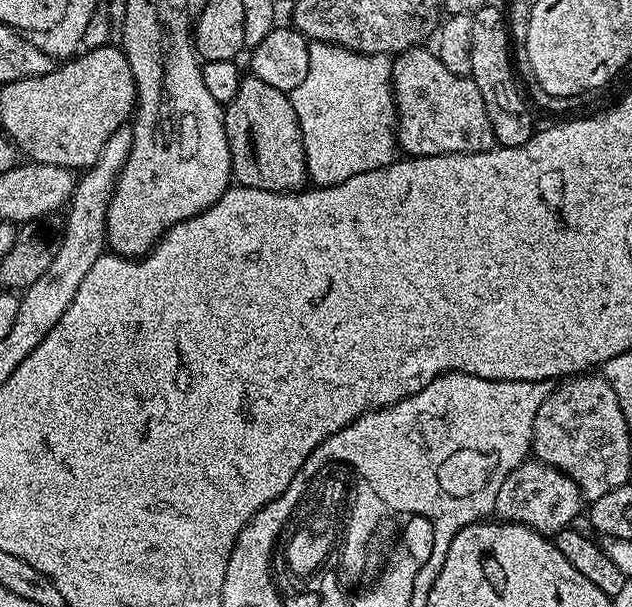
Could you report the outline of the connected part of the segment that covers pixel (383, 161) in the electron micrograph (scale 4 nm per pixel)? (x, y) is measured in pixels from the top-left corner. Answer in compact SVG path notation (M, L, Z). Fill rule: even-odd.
M325 41L311 42L308 50L310 51L310 67L306 70L306 79L302 79L302 83L298 83L298 87L292 89L290 96L292 98L292 106L294 107L294 115L298 115L298 123L302 131L309 178L320 187L337 185L354 175L362 175L366 171L374 171L392 164L398 157L395 130L396 107L392 95L392 61L382 53L356 53L352 49L343 49L341 45L331 45Z

